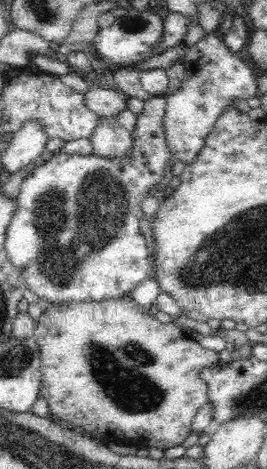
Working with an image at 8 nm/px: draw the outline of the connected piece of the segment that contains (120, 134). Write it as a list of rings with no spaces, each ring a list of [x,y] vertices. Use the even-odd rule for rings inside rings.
[[[101,117],[89,140],[93,155],[108,159],[124,159],[132,147],[130,132],[115,117]]]

